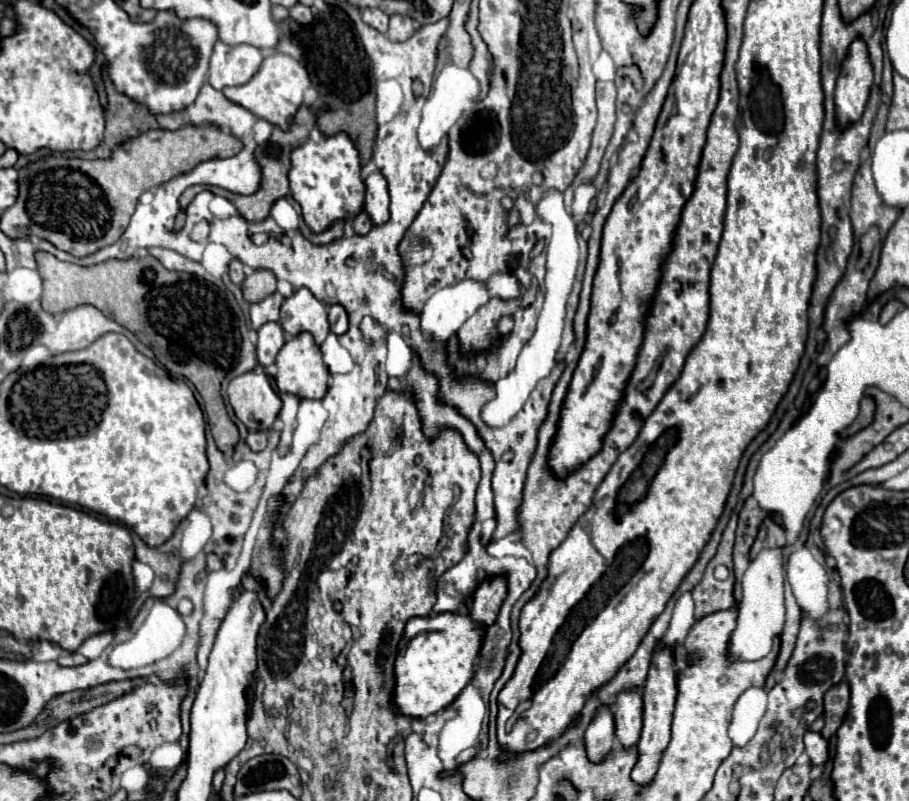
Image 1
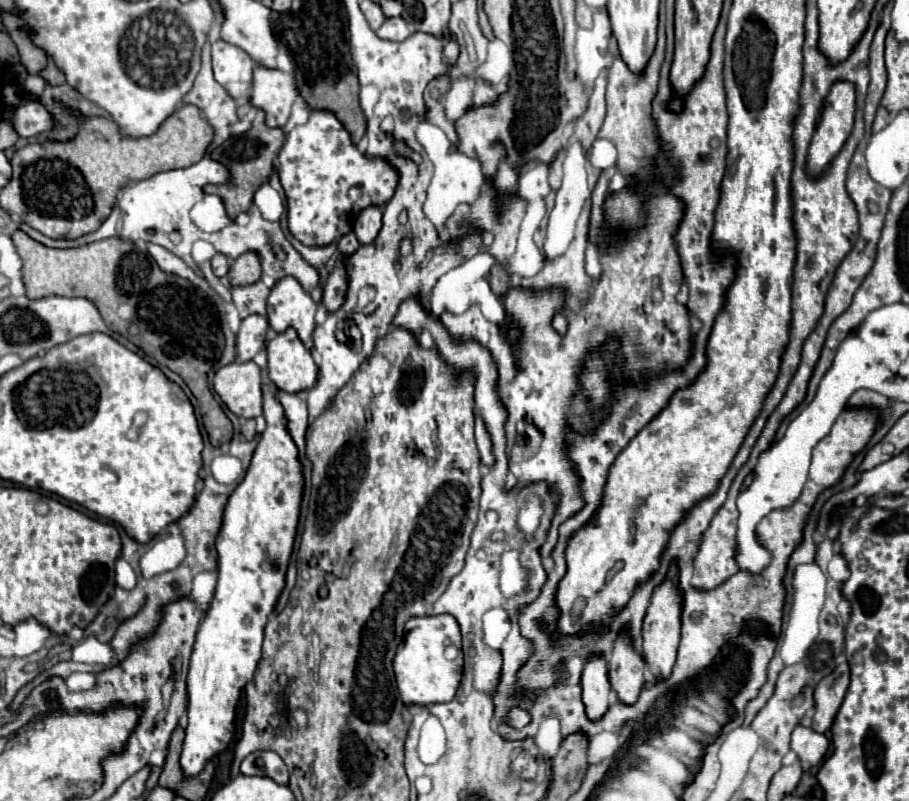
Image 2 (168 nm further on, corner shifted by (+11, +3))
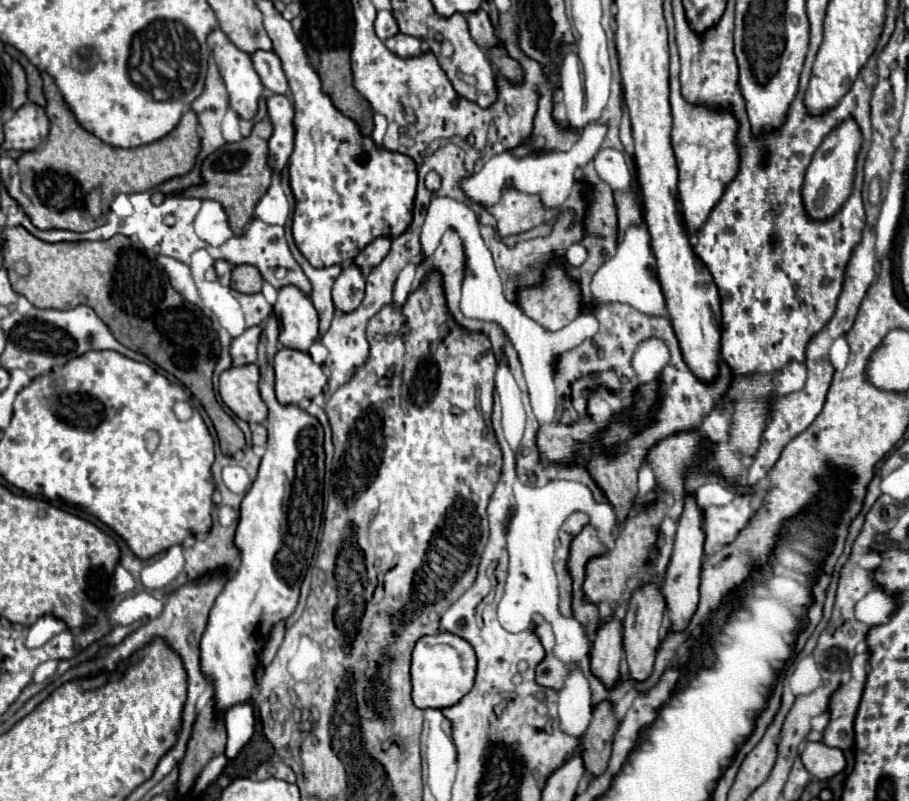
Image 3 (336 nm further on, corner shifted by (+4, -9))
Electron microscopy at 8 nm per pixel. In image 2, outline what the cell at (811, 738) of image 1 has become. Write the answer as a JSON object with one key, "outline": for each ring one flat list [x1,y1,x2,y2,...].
{"outline":[[798,725,792,731,792,751,798,753,800,761,806,761,810,765,818,765,828,751,828,739,826,739,826,735,816,733,810,727]]}

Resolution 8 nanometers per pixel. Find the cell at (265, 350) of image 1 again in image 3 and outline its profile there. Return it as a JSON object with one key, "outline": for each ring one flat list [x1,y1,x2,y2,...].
{"outline":[[249,327,245,329,239,337,231,339,231,359,233,365,249,365,257,361,257,345,259,345,259,335,261,335,261,327]]}

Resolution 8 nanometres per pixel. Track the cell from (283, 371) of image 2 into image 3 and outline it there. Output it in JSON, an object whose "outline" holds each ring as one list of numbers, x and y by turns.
{"outline":[[279,349,273,361,275,393,281,405,297,405,303,399,317,397,327,385,327,375,309,353,297,349]]}

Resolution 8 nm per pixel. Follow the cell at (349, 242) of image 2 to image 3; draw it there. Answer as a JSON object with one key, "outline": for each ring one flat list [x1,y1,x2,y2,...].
{"outline":[[351,265,341,271,333,285,333,303,339,311,355,311,365,295,365,279,357,265]]}

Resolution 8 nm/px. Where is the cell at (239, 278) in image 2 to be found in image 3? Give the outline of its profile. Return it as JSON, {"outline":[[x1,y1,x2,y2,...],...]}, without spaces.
{"outline":[[237,265,233,267,233,277,231,277,231,289,239,293,259,293,261,291,263,277,257,267,253,265]]}

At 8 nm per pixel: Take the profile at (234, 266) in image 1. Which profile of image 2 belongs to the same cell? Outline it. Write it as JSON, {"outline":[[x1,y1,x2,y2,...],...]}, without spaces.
{"outline":[[216,253,216,255,212,257,212,269,214,269,214,275,216,275,216,277,224,277,224,275,228,273,228,269,230,269,226,255]]}

